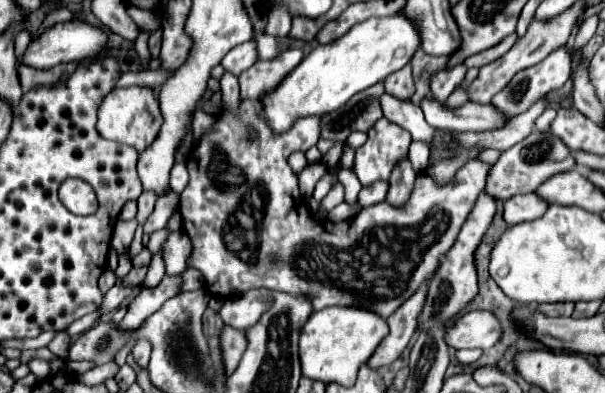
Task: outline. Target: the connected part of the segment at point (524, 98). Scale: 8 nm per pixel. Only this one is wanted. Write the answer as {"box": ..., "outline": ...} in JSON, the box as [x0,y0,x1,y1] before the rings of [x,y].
{"box":[490,45,572,119],"outline":[[[566,45],[554,49],[544,61],[540,61],[540,63],[536,63],[536,65],[532,65],[532,67],[520,71],[520,73],[516,73],[514,79],[512,79],[498,95],[494,95],[494,99],[492,99],[490,105],[494,105],[502,115],[506,113],[506,115],[504,115],[506,119],[516,117],[516,115],[528,111],[540,97],[544,97],[546,93],[562,87],[562,85],[570,79],[570,73],[572,73],[572,71],[570,71],[570,61],[572,61],[572,57],[570,57]]]}

